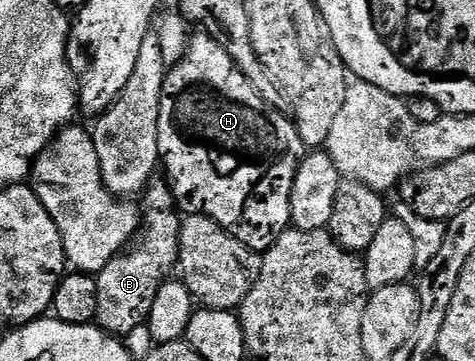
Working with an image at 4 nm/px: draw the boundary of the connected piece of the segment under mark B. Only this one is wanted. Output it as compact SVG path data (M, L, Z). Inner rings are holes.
M162 177L151 179L146 190L141 195L141 229L135 235L130 247L118 254L101 272L95 275L97 280L97 316L94 325L104 330L109 335L123 339L133 328L141 328L147 325L147 317L151 315L153 300L157 300L157 292L163 283L168 281L167 274L176 269L179 260L179 223L180 211L175 205L175 198L171 194L170 186L166 185Z

